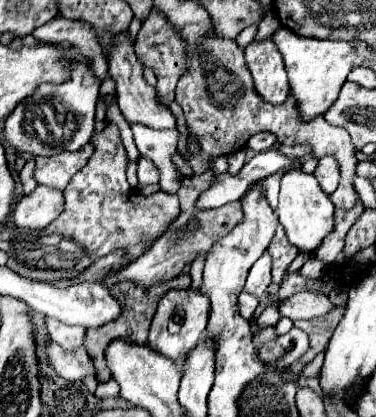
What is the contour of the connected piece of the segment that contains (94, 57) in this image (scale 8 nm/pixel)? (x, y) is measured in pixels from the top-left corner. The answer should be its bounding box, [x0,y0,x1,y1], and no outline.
[32,18,106,82]

